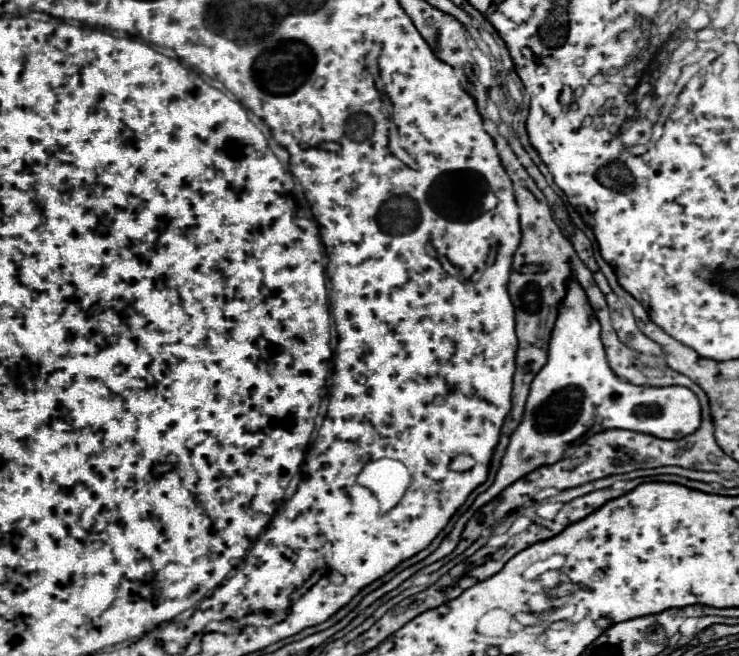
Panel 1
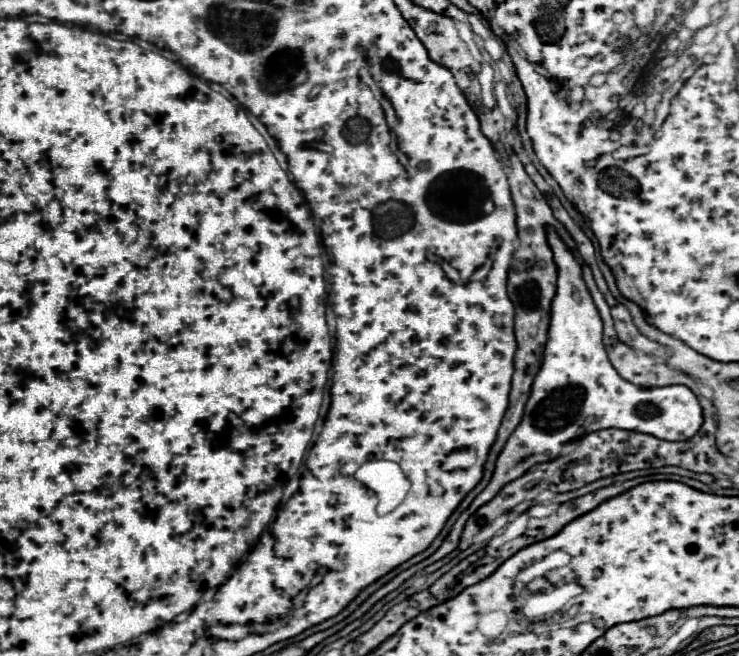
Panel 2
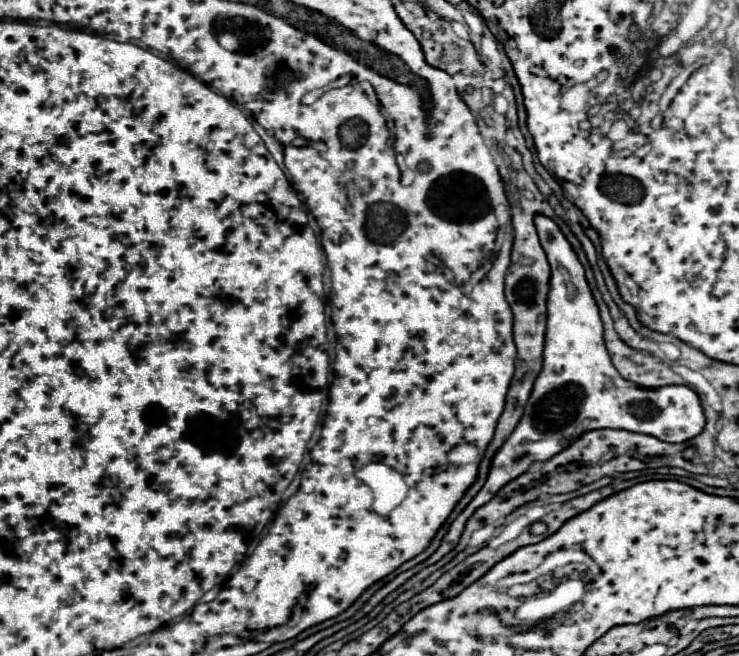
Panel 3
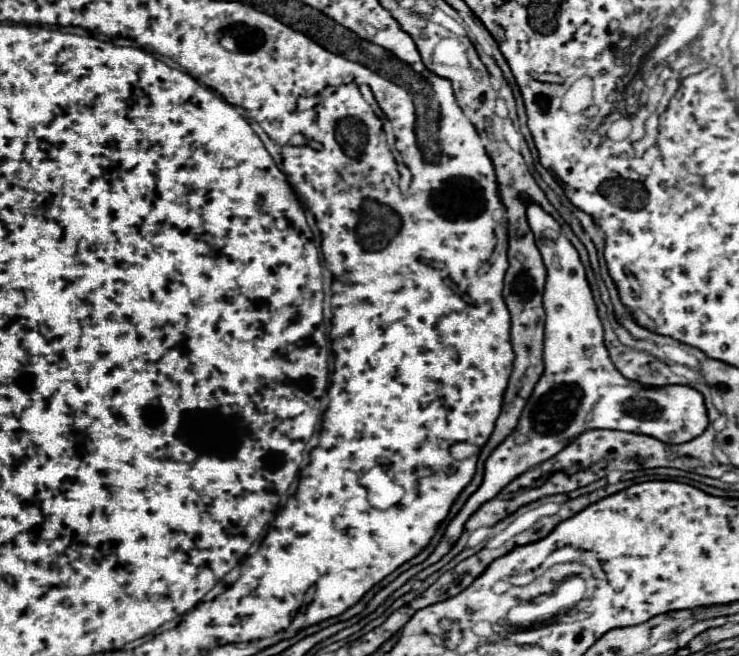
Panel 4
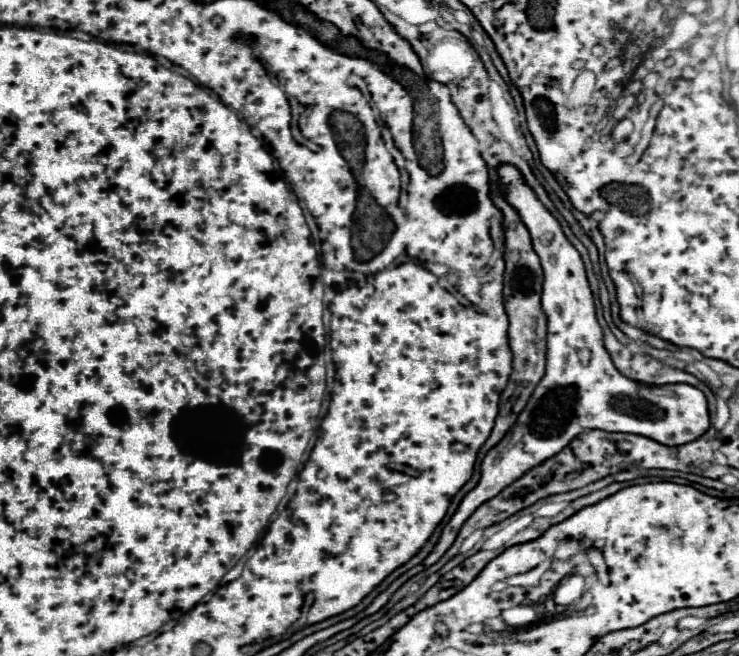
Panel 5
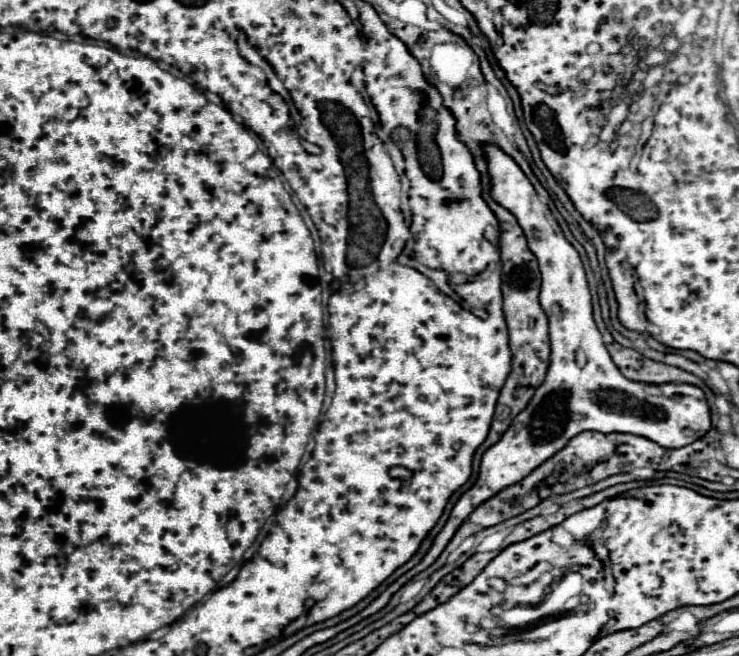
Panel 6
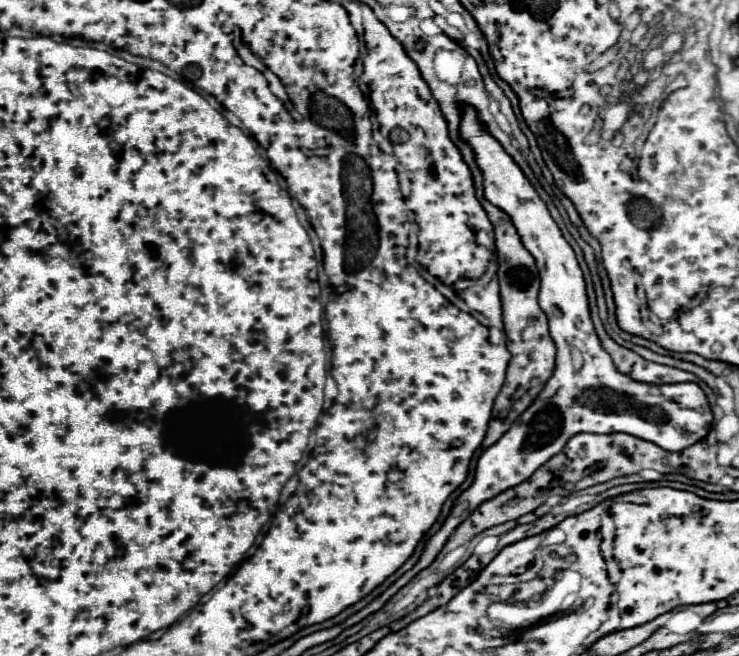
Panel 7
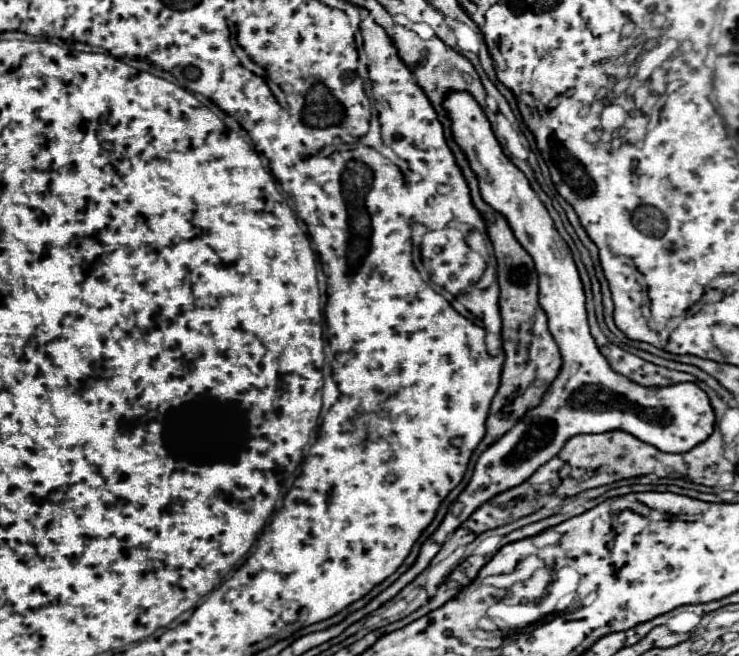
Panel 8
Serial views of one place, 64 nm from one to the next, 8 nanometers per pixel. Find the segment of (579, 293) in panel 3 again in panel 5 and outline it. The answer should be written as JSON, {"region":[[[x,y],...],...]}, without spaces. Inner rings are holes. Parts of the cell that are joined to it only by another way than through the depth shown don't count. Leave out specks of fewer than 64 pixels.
{"region":[[[502,164],[498,168],[502,190],[506,200],[520,212],[526,228],[530,230],[532,244],[540,256],[544,268],[544,290],[542,290],[542,308],[548,318],[548,348],[546,348],[546,374],[530,396],[526,408],[520,412],[516,426],[494,446],[482,462],[482,478],[478,486],[468,492],[458,506],[456,514],[450,518],[442,536],[430,556],[420,564],[394,580],[384,592],[380,592],[374,602],[360,614],[370,616],[378,612],[388,598],[414,574],[438,562],[444,552],[454,544],[462,524],[470,514],[494,498],[530,468],[542,464],[544,460],[558,454],[566,448],[582,430],[606,430],[606,432],[632,432],[646,438],[652,438],[666,446],[682,446],[700,438],[710,428],[706,396],[690,384],[666,384],[666,386],[648,386],[634,382],[622,376],[610,360],[602,344],[602,328],[596,320],[594,298],[586,280],[584,262],[578,250],[562,234],[558,220],[544,208],[536,198],[532,188],[524,182],[522,174],[510,166]]]}

